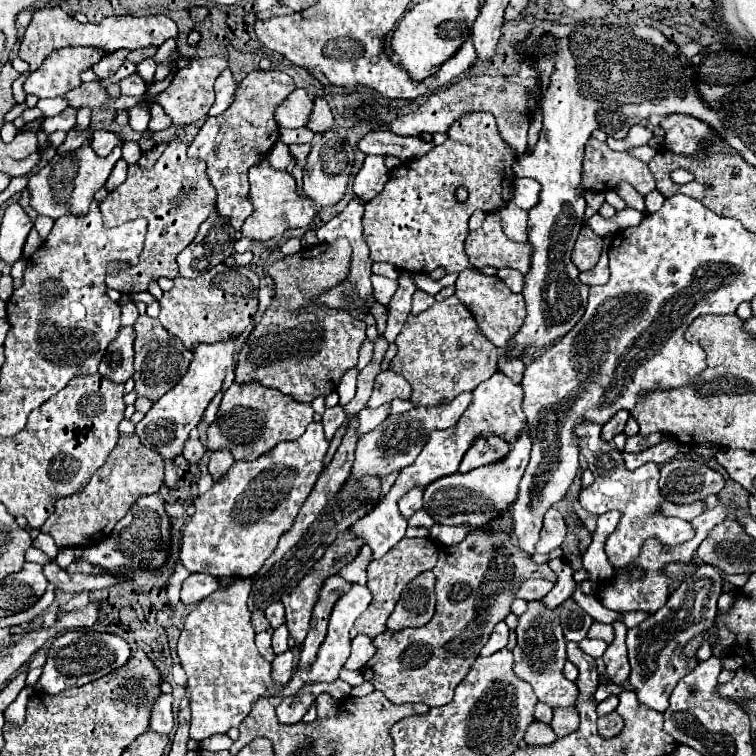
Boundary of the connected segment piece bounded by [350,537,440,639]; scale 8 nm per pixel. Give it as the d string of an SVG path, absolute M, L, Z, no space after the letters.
M404 537L400 543L396 543L382 559L372 561L368 565L368 589L372 591L372 603L368 605L368 609L356 619L356 623L350 629L350 637L354 639L356 635L364 633L368 637L376 637L382 631L386 631L386 621L390 617L390 613L394 611L396 601L400 599L400 593L406 585L406 581L410 581L412 577L416 577L422 571L430 571L436 561L438 561L438 543L430 537L418 537L418 539L408 539Z

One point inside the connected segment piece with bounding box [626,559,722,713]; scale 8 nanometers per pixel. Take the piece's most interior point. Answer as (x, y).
(654, 647)

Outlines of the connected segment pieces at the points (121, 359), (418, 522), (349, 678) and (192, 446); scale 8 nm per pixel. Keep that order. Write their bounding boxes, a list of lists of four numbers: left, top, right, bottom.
[[98,327,134,383],[410,509,434,529],[340,669,364,687],[184,437,204,463]]

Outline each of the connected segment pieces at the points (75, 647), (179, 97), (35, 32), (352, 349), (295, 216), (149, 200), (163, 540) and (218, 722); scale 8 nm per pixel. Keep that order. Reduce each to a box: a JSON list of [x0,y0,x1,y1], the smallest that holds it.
[[34,631,130,695],[156,57,228,125],[20,7,178,71],[234,239,366,401],[240,161,316,241],[100,141,216,293],[26,491,172,573],[178,579,300,741]]

